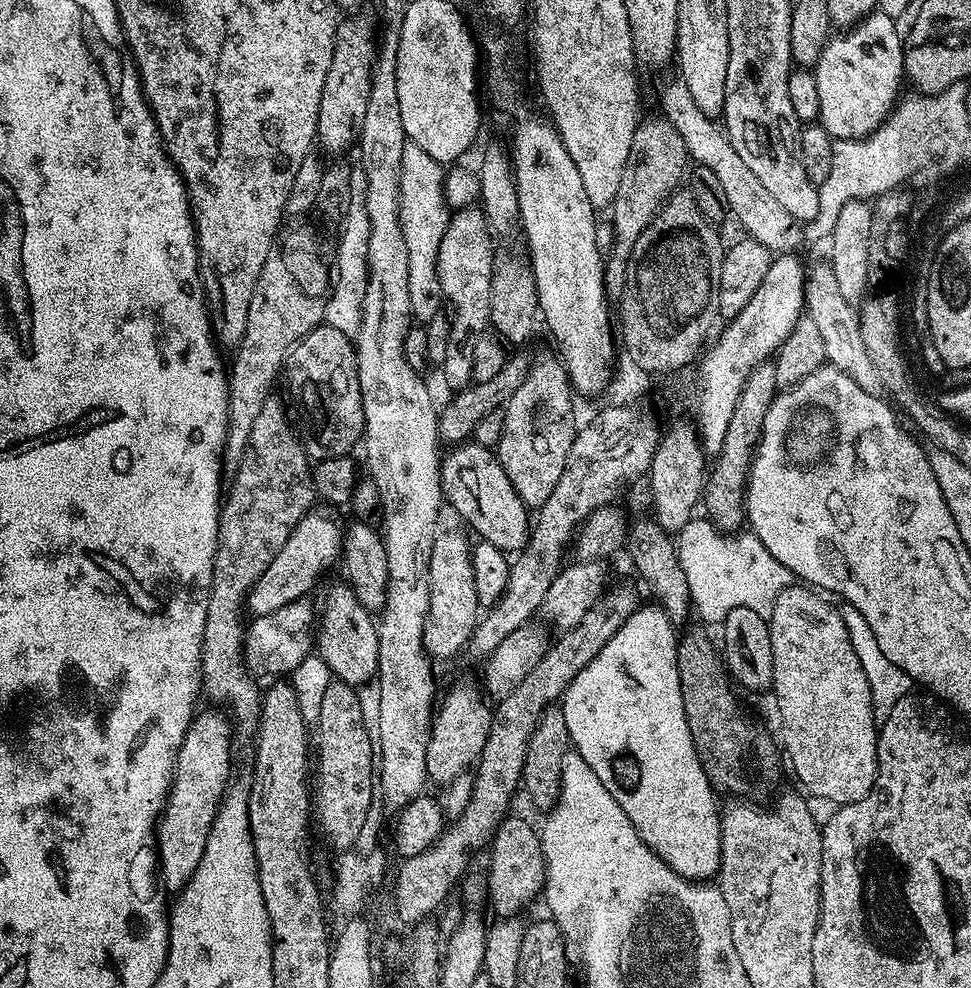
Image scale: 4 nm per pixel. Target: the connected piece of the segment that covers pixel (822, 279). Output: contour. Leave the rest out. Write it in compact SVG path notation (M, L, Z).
M820 260L812 262L814 263L809 263L805 269L805 313L817 324L826 349L827 363L831 367L842 370L842 374L854 378L854 382L858 382L858 386L862 386L862 390L866 390L866 394L883 397L885 395L884 383L878 370L874 370L874 362L870 362L870 354L866 351L866 344L862 342L860 316L853 301L847 300L842 295L842 290L838 287L837 280L834 279L831 263L822 264Z

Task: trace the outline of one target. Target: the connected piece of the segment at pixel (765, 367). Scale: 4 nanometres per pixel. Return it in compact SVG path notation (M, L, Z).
M765 362L754 366L742 386L742 394L738 394L738 402L734 402L734 414L730 414L730 426L726 426L726 438L722 438L722 450L715 453L716 465L713 468L711 465L702 493L703 515L722 532L731 534L745 523L744 494L748 486L748 471L752 468L752 455L756 453L756 443L762 434L766 410L777 391L776 365Z

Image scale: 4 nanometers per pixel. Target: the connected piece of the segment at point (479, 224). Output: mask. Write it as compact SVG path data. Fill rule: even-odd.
M467 206L457 209L449 217L446 234L442 234L442 242L438 246L436 277L440 283L443 303L450 313L449 342L442 373L452 390L467 388L473 383L474 346L487 333L484 331L490 328L490 286L498 259L497 253L492 253L492 243L494 237L488 231L483 211L476 206Z

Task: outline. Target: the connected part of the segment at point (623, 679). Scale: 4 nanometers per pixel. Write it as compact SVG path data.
M648 602L645 608L644 605L637 607L636 611L632 613L632 617L620 627L618 634L614 634L614 638L610 638L610 642L606 642L606 646L602 646L600 653L573 678L570 686L564 691L562 707L571 747L578 754L582 754L582 758L586 758L586 766L590 766L590 770L594 770L594 774L598 774L598 782L602 782L602 786L606 786L606 790L610 790L610 794L614 794L614 802L618 802L618 806L622 806L622 810L626 810L626 818L630 818L630 822L634 822L634 830L638 830L642 842L646 842L650 846L650 850L658 858L662 858L662 862L666 862L666 866L670 866L670 870L674 870L683 880L708 882L720 870L720 818L722 812L719 807L716 809L717 793L708 783L706 774L702 770L702 762L698 758L696 747L690 738L690 726L686 722L686 714L682 710L682 686L678 686L678 666L676 665L677 639L677 629L670 622L667 614L655 603Z

